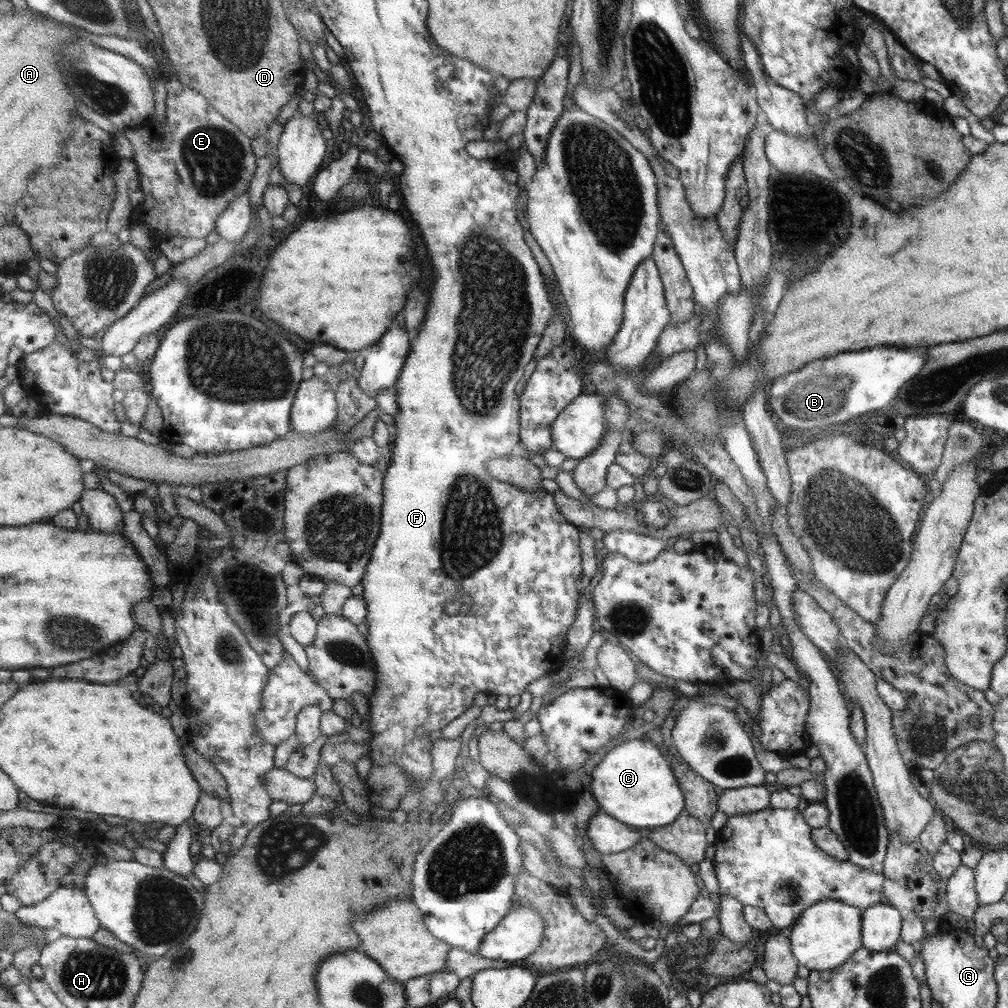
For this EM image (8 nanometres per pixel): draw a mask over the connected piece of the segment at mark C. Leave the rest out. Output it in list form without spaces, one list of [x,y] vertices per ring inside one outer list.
[[[633,739],[610,748],[591,774],[591,792],[613,820],[648,831],[674,823],[685,810],[685,797],[672,764],[660,748],[647,739]]]

